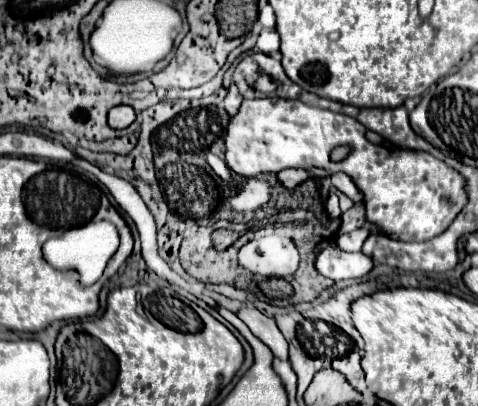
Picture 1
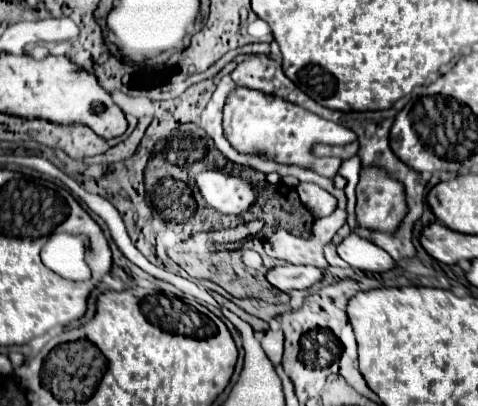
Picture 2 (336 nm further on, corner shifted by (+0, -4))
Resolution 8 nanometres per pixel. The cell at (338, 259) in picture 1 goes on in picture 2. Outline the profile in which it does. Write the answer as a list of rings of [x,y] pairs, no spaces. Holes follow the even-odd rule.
[[[294,264],[270,268],[270,272],[266,274],[266,280],[282,292],[290,292],[294,288],[306,290],[306,288],[314,286],[316,282],[320,282],[322,278],[324,278],[324,272],[320,268],[316,268],[316,266],[294,266]]]

